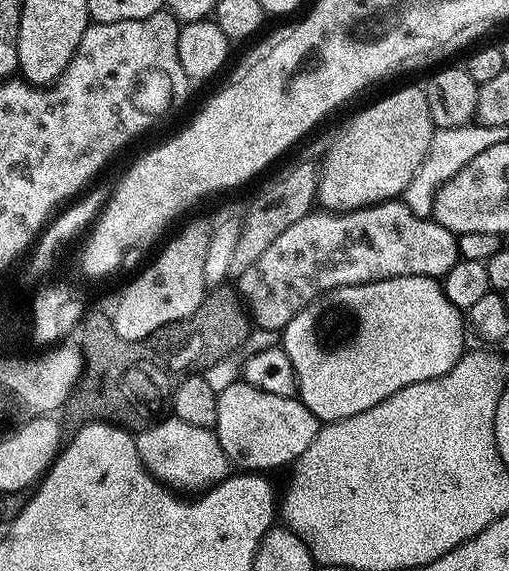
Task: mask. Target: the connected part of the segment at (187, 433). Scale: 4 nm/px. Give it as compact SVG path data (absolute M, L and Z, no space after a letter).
M176 417L168 418L158 418L140 428L135 435L141 464L160 483L181 493L200 493L230 474L229 459L223 453L216 434L210 428L187 425L187 421Z

